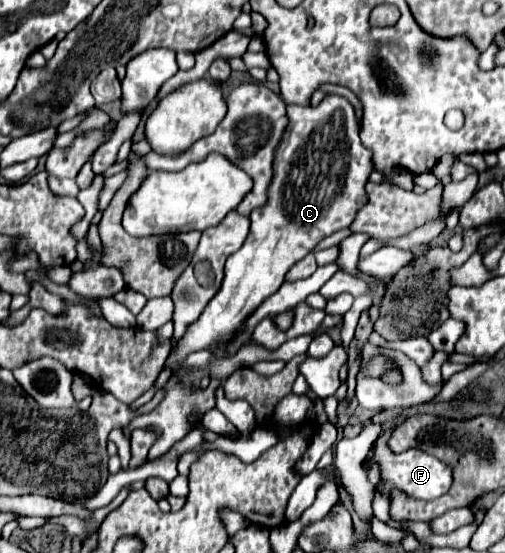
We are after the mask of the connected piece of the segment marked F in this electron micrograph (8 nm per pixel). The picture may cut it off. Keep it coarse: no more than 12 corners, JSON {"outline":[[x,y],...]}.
{"outline":[[383,432],[373,450],[389,498],[399,488],[435,500],[451,488],[451,470],[431,454],[393,454]]}

